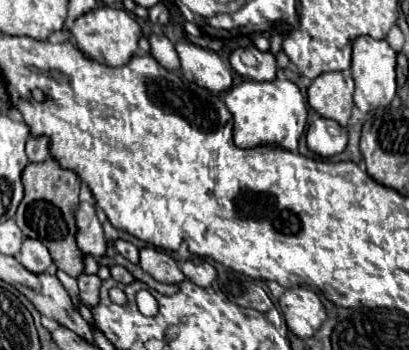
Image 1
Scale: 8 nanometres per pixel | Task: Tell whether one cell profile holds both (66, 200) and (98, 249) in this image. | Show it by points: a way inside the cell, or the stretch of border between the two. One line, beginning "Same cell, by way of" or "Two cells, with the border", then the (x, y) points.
Two cells, with the border (80, 203), (78, 205), (78, 208), (76, 209), (75, 214), (77, 225), (76, 243), (77, 248), (79, 248), (79, 250), (84, 255)

